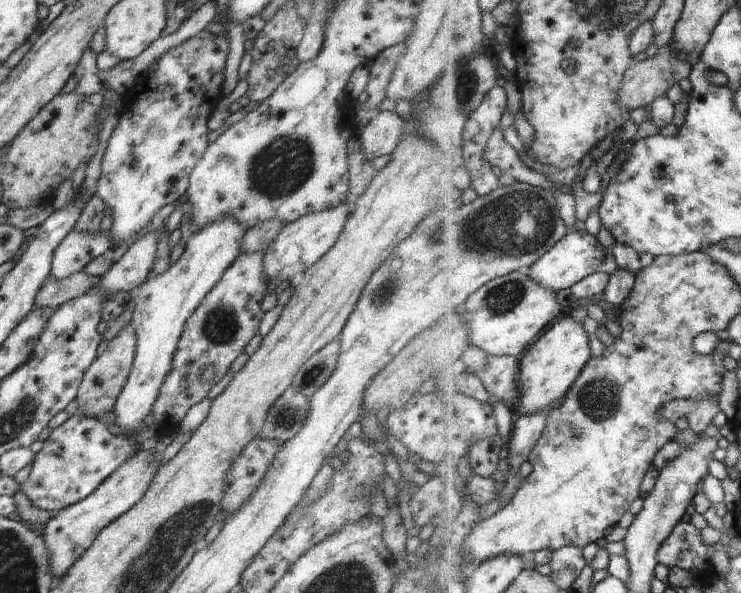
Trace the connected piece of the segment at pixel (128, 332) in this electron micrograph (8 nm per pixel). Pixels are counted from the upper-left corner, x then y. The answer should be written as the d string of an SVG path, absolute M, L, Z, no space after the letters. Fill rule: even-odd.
M130 322L112 340L108 341L107 348L102 352L102 355L95 358L84 373L75 398L80 414L96 418L97 415L110 412L114 408L116 399L126 384L129 370L132 368L136 347L137 334L134 325Z

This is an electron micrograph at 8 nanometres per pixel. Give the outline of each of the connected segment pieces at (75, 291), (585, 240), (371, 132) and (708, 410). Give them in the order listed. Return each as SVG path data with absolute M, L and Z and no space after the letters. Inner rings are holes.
M77 272L68 278L57 279L51 274L43 280L34 297L36 309L56 309L70 299L82 296L99 285L99 277Z
M586 230L569 232L549 253L546 253L528 274L540 284L553 288L556 292L576 286L581 280L595 272L607 272L612 276L618 270L619 264L614 249L602 244L599 235Z
M380 111L358 132L361 150L365 158L372 160L377 156L392 154L397 147L405 122L395 111Z
M682 399L672 401L660 410L662 419L676 421L686 416L690 422L690 428L699 436L712 426L714 418L720 414L720 404L713 399Z

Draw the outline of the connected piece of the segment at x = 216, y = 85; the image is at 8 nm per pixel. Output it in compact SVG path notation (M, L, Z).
M205 28L195 36L178 44L176 47L163 54L154 65L151 65L148 69L144 70L137 76L133 86L129 91L125 92L125 95L123 95L124 101L122 110L120 111L119 121L108 141L106 152L104 152L101 163L101 174L96 186L96 195L98 195L107 206L112 208L114 224L111 229L108 230L108 233L110 233L113 238L112 250L121 245L129 244L129 239L135 236L136 233L140 232L140 230L150 222L157 210L160 210L160 208L166 206L166 204L170 204L170 202L178 200L178 198L187 191L190 173L198 162L200 162L203 154L206 152L207 146L209 145L206 135L211 128L209 128L207 124L221 95L222 85L224 84L224 66L226 66L226 60L228 60L228 47L229 41L226 37L223 37L222 35L213 35Z

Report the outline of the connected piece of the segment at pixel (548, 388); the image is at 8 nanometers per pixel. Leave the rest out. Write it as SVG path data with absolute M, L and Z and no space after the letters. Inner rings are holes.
M563 315L557 323L532 344L520 358L521 375L519 410L522 416L532 416L554 407L566 398L569 390L577 384L582 371L589 365L592 357L592 336L586 332L583 322Z

